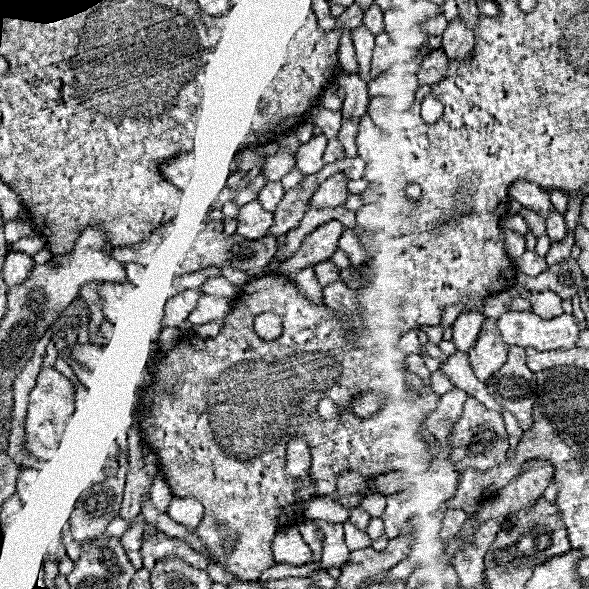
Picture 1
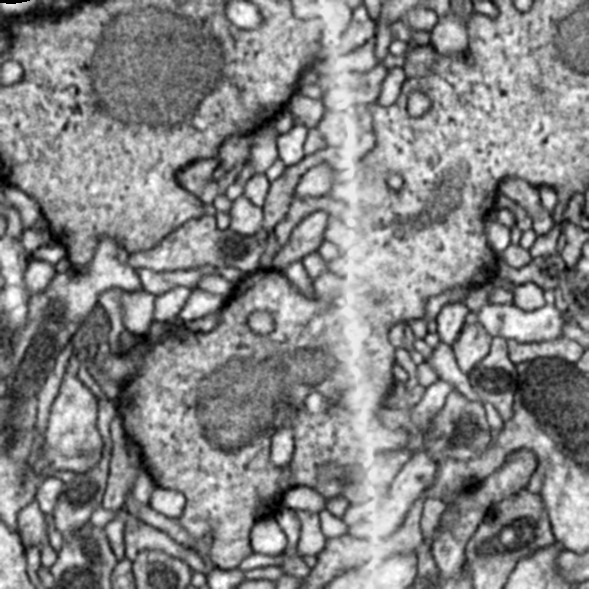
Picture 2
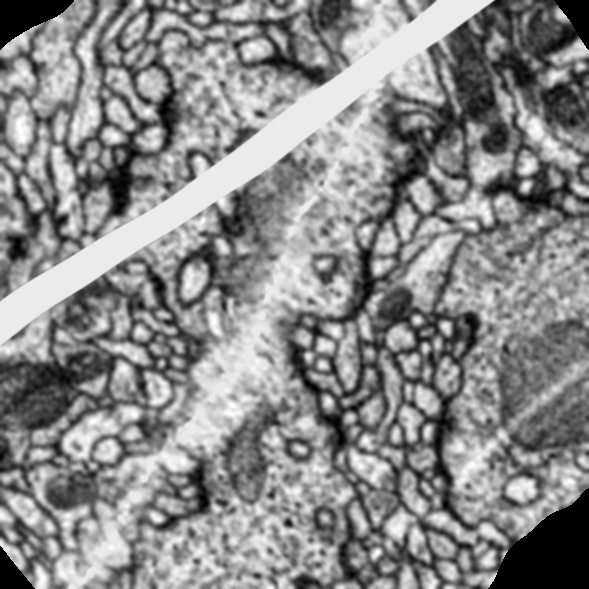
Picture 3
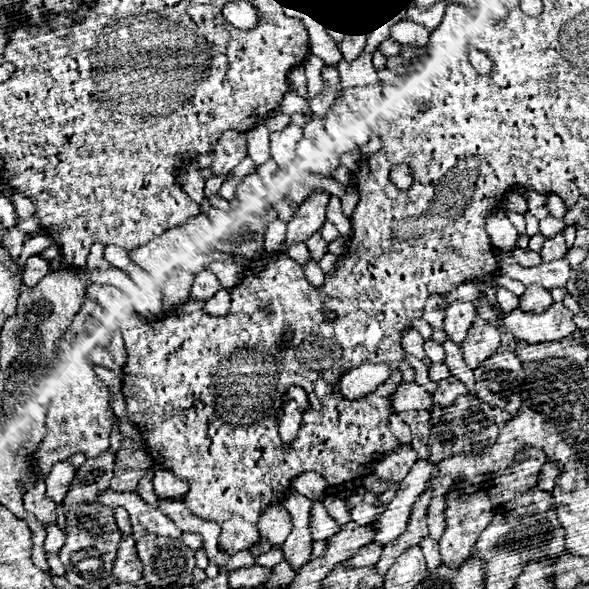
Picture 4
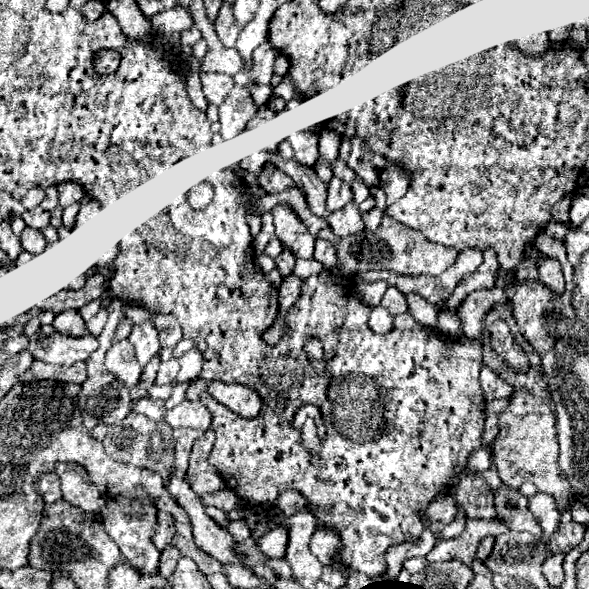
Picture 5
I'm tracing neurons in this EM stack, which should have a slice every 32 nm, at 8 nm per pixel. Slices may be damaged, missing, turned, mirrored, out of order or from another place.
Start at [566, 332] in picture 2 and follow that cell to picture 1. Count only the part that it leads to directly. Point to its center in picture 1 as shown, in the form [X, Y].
[587, 339]

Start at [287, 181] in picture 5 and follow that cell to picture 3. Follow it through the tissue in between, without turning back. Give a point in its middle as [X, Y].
[371, 411]

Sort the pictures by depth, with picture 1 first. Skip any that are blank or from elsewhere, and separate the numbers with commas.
1, 2, 3, 4, 5

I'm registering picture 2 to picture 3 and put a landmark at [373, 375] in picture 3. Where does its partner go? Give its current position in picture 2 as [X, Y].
[292, 208]

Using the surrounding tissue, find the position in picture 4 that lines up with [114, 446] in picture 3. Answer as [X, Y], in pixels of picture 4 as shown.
[528, 299]

